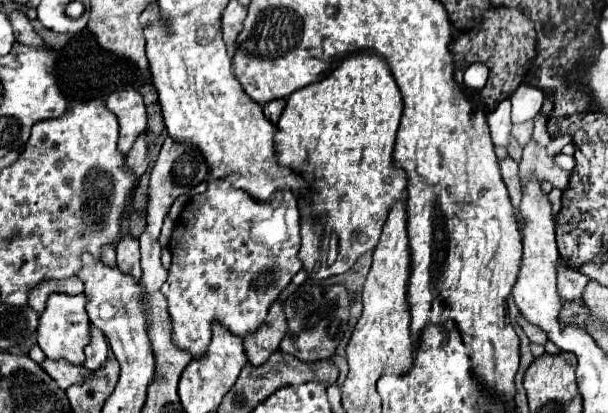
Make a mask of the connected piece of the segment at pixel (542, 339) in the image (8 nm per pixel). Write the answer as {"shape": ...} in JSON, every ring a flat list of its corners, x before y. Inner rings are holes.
{"shape":[[519,315,519,317,517,317,517,323,521,325,521,329,525,331,525,335,529,337,529,341,531,341,531,343,535,343,535,345,545,345,545,343,547,343,547,335,541,331,541,327,531,325,523,315]]}

